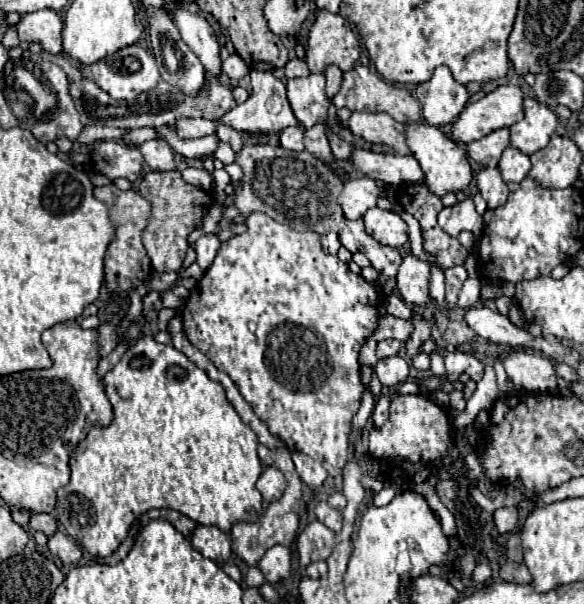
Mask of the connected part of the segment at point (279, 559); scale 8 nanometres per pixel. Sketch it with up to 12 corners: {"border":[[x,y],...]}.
{"border":[[275,545],[257,567],[269,583],[287,579],[291,553]]}

